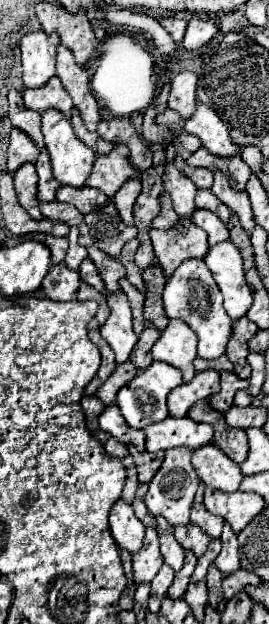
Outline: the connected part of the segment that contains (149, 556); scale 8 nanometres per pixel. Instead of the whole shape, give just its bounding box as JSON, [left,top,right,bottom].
[132,527,164,585]

